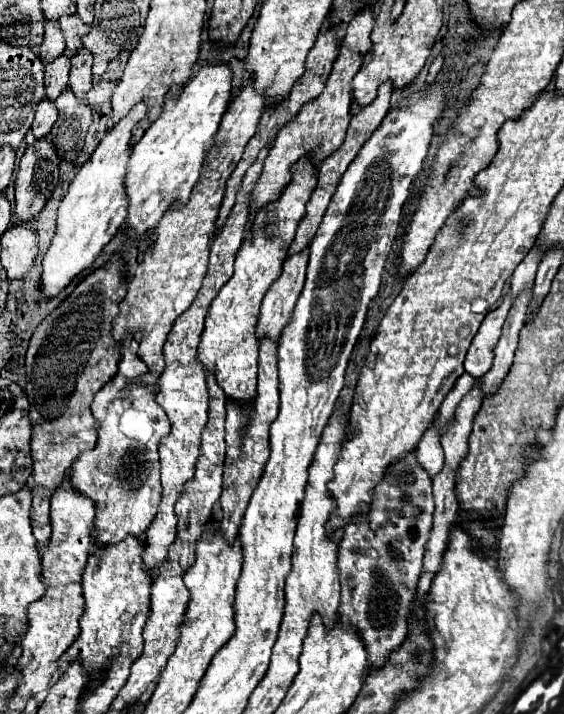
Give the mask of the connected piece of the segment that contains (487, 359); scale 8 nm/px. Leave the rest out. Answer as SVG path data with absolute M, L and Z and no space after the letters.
M508 292L502 300L502 304L494 310L490 310L484 320L482 326L478 330L478 334L474 336L466 360L464 360L464 368L468 374L472 374L474 378L484 376L490 366L492 366L492 358L494 358L494 346L502 334L502 324L506 320L506 314L510 310L510 302L512 302L512 294Z

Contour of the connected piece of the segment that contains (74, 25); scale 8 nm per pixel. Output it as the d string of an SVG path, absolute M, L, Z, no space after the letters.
M72 16L72 18L62 18L60 22L60 28L62 28L62 34L64 34L64 40L66 40L66 50L64 50L64 56L72 58L78 54L78 46L82 46L82 34L88 34L90 32L90 26L86 26L78 16Z

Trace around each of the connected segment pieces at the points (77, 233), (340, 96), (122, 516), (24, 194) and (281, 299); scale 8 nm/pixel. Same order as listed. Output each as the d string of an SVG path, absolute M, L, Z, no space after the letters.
M138 102L114 128L106 132L88 162L82 164L80 172L72 180L68 194L60 200L58 208L58 228L52 244L44 256L44 272L40 290L50 298L56 296L70 280L92 266L100 250L112 240L120 224L128 216L128 194L124 186L124 176L128 172L128 162L132 156L132 130L148 116L146 102Z
M366 6L348 24L346 36L340 44L340 54L338 54L338 58L332 66L332 72L326 80L326 86L324 86L322 94L312 98L310 102L306 102L302 106L302 110L278 132L278 136L276 136L272 148L270 148L270 154L264 160L262 176L252 190L252 214L260 206L278 198L282 188L290 182L290 166L298 158L302 158L308 152L314 152L314 162L322 162L328 154L332 154L332 150L336 150L344 142L346 128L348 128L348 122L350 122L350 116L352 116L352 100L354 100L352 78L360 70L362 60L372 46L372 40L370 40L372 26L374 26L374 10L372 10L372 6Z
M138 330L128 344L128 352L126 348L122 352L118 374L94 396L92 414L98 426L98 442L72 464L72 486L96 502L94 530L98 544L120 542L128 534L138 536L146 532L162 494L158 444L170 432L170 422L156 404L158 384L142 380L148 368L138 356L140 338L142 332Z
M36 140L32 146L26 148L24 156L20 158L20 168L16 172L16 216L22 220L22 222L28 222L28 220L34 220L42 208L46 206L48 198L52 196L56 184L58 184L58 156L56 156L56 150L54 146L50 146L48 140Z
M304 248L298 254L286 256L280 278L272 282L272 286L264 296L264 302L260 308L260 320L256 326L258 338L270 336L278 340L282 326L286 326L286 322L290 320L290 310L294 308L294 302L302 292L306 264L308 264L308 248Z

